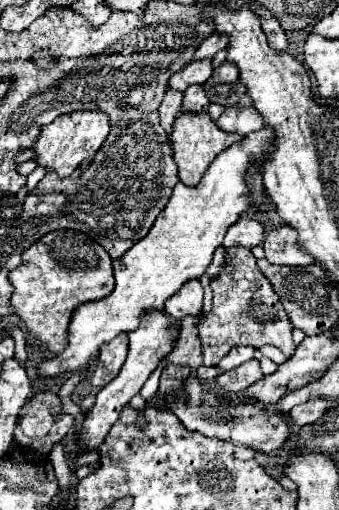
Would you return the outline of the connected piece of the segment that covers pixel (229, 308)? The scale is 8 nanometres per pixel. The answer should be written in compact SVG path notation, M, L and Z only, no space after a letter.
M245 247L227 249L221 275L211 279L215 303L211 313L203 315L199 323L205 365L217 365L223 359L223 355L227 355L229 349L235 345L251 345L251 347L275 345L287 357L291 357L293 349L297 349L291 337L293 325L279 301L279 295L275 293L273 285L263 277L255 261L257 259L253 257L251 249Z

